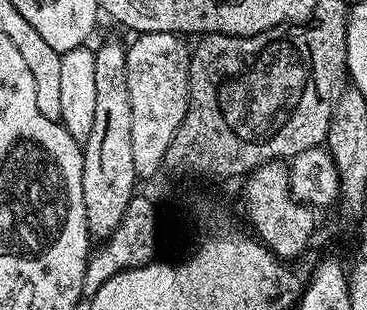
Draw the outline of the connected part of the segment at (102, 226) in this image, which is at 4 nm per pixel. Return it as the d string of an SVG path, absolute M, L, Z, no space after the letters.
M107 40L100 48L94 49L95 89L97 103L93 114L93 130L89 130L89 138L82 145L83 173L81 174L81 194L85 202L85 222L87 234L92 241L102 242L117 230L117 222L121 222L121 214L125 214L125 206L129 206L132 196L136 195L137 177L133 170L132 145L132 108L129 102L129 70L127 69L127 50L115 40Z

